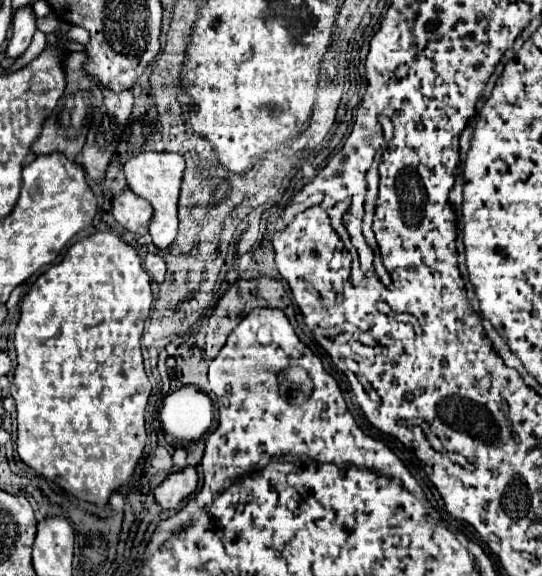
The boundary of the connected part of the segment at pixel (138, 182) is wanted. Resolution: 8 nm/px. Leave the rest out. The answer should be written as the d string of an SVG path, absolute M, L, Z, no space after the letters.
M142 151L134 157L130 157L124 163L124 175L128 181L128 187L142 199L146 199L154 207L154 215L150 221L150 237L152 243L160 249L166 249L178 231L178 217L176 217L176 205L182 185L182 173L184 173L184 159L176 153L156 153L156 151Z

